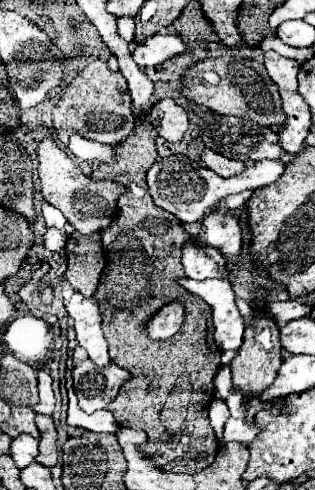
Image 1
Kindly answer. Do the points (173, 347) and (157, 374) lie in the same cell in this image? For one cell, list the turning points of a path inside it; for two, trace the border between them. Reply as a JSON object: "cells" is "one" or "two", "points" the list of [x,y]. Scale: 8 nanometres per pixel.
{"cells":"one","points":[[169,363]]}

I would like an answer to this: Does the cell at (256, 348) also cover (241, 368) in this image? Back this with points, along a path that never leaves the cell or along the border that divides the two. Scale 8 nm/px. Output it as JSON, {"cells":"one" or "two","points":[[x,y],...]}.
{"cells":"one","points":[[256,364]]}

